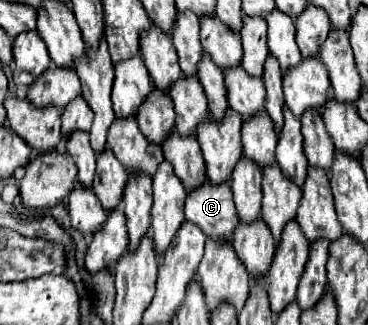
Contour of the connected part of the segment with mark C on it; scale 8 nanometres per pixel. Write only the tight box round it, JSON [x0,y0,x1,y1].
[186,182,238,242]

